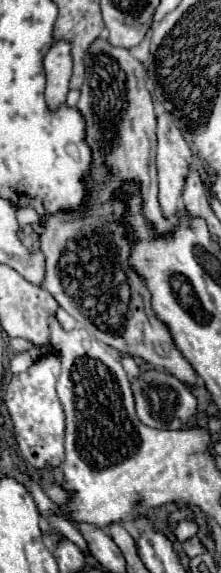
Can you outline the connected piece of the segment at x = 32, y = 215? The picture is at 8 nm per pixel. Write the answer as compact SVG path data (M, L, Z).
M22 207L22 209L18 209L18 223L20 223L22 229L24 229L26 225L38 223L38 219L40 219L40 215L38 215L32 207Z

